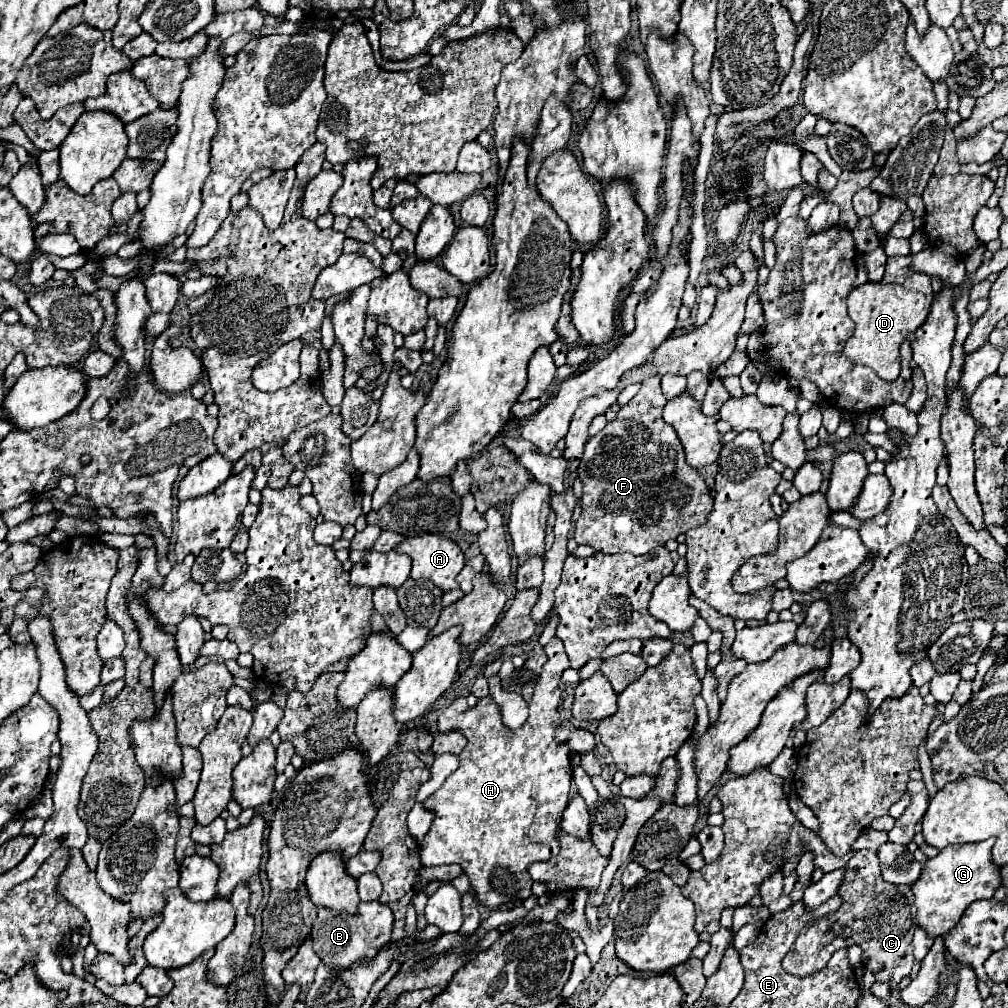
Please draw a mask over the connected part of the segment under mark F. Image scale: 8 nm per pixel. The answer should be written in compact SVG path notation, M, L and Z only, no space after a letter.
M648 377L642 381L638 395L618 411L616 419L610 421L596 437L588 439L578 467L578 477L584 483L584 495L580 501L582 517L578 519L574 531L578 545L590 545L600 553L644 555L654 547L664 545L668 539L676 539L680 533L686 533L706 521L712 511L710 491L698 471L688 467L676 431L664 423L664 405L666 399L660 391L660 377Z

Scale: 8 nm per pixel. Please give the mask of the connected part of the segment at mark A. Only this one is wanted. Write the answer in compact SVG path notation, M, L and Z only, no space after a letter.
M434 533L406 537L398 547L394 547L394 551L412 557L414 579L428 579L442 591L452 591L458 587L456 575L466 565L466 557L452 539Z

